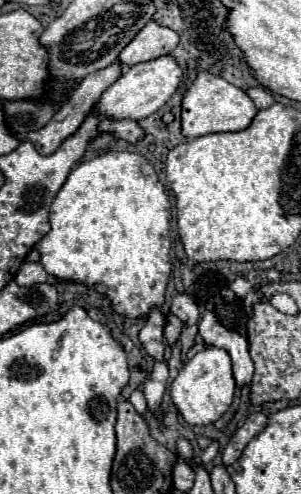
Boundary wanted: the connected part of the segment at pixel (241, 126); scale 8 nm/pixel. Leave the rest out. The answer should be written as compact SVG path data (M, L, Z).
M200 72L182 100L182 134L186 138L198 138L212 132L240 132L252 124L256 114L258 108L244 90L218 76Z

